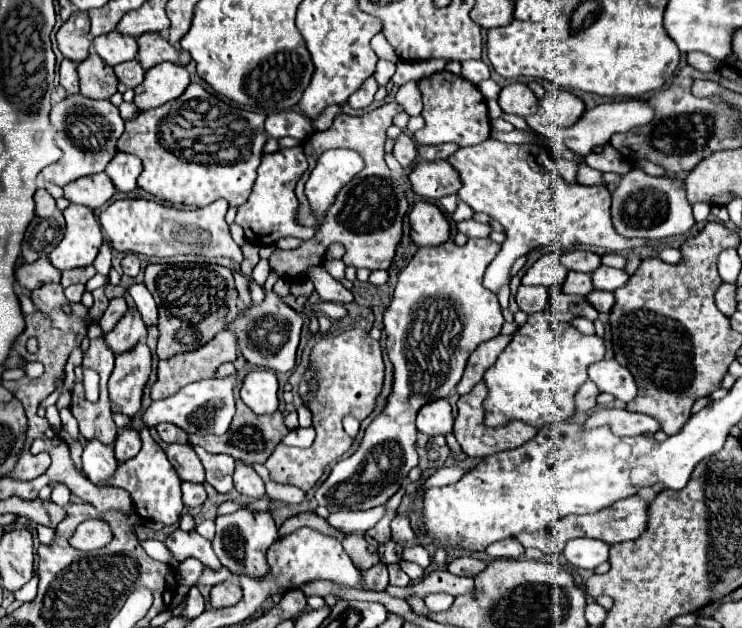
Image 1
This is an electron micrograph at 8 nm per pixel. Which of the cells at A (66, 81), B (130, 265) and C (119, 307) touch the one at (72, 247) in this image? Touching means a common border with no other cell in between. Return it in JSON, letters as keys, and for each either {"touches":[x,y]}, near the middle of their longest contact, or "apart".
{"A":"apart","B":"apart","C":"apart"}

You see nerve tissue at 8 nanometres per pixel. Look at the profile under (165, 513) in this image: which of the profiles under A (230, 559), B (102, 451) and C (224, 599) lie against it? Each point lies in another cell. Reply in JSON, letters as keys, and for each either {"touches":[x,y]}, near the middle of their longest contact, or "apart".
{"A":"apart","B":{"touches":[111,475]},"C":"apart"}

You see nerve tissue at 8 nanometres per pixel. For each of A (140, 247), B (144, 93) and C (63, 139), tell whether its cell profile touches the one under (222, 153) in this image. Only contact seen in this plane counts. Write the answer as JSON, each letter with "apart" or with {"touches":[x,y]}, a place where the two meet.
{"A":{"touches":[192,207]},"B":{"touches":[169,101]},"C":{"touches":[120,137]}}

